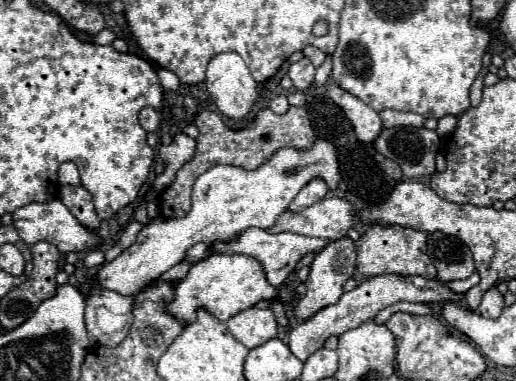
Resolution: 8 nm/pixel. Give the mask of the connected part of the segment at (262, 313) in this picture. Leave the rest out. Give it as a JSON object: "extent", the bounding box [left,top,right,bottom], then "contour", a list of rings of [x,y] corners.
{"extent":[228,307,278,349],"contour":[[[250,307],[228,319],[228,331],[248,349],[254,349],[268,339],[274,339],[278,333],[276,317],[270,309]]]}

